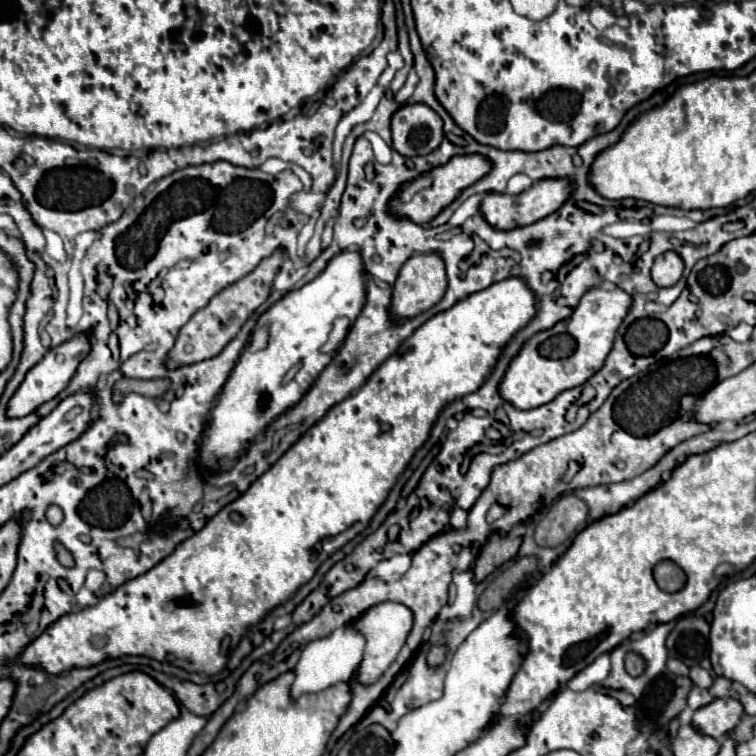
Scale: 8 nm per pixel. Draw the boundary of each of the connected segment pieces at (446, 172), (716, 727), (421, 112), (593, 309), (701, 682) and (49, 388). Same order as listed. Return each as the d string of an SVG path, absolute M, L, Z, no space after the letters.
M459 155L459 157L453 157L453 159L447 161L445 165L435 167L435 169L423 173L423 177L431 177L431 179L433 179L431 187L417 191L409 203L399 203L397 199L391 199L389 211L391 211L391 215L395 215L395 217L405 217L405 219L409 219L409 221L413 221L413 223L425 225L425 223L429 223L439 211L443 211L447 205L451 205L453 199L455 199L463 189L467 189L469 185L473 185L475 181L479 181L483 175L487 175L489 169L491 169L491 165L489 165L489 161L487 161L483 155Z
M719 697L713 703L697 709L693 715L693 723L705 735L719 739L737 727L743 713L745 711L741 709L741 701L737 701L735 697Z
M403 105L391 119L393 149L403 157L429 155L443 141L443 121L427 105Z
M601 287L589 289L571 317L559 321L551 329L535 333L523 343L499 383L499 395L517 409L535 409L553 401L561 391L585 383L605 363L617 327L627 315L631 301L631 295L619 287L611 291Z
M695 665L695 667L691 669L689 677L691 677L691 681L693 681L697 687L705 687L705 689L707 689L707 687L713 683L711 675L709 675L703 667L699 667L699 665Z
M79 335L55 349L49 349L47 355L25 375L25 381L19 385L19 389L15 391L15 395L9 399L7 405L7 417L25 417L29 413L33 413L33 409L37 409L41 403L57 397L69 383L69 379L73 377L79 361L89 353L89 343L85 335Z

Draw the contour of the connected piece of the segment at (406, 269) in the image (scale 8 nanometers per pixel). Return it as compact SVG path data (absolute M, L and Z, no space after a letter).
M435 253L413 255L401 267L399 277L395 281L395 289L393 289L393 297L391 297L391 315L397 317L397 319L415 317L423 311L431 309L435 303L439 303L439 299L445 295L445 289L447 289L447 275L445 275L443 259Z

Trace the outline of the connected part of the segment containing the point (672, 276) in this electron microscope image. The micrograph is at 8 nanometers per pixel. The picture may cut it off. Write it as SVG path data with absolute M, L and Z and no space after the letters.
M667 251L659 255L651 267L651 279L657 287L673 287L683 273L683 261L677 253Z

